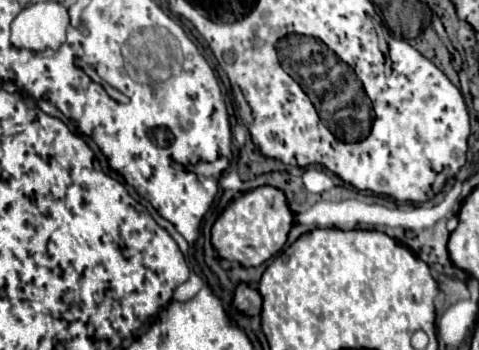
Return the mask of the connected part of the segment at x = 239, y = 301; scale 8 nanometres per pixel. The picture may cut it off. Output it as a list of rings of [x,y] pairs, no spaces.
[[[239,284],[235,288],[233,306],[239,312],[245,312],[247,316],[257,316],[261,312],[261,296],[257,290],[251,290],[247,284]]]

